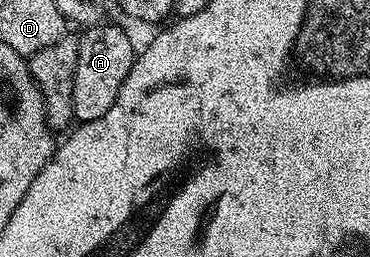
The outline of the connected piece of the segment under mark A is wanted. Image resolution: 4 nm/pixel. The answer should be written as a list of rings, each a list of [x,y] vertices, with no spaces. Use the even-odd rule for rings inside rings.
[[[96,23],[84,28],[78,34],[77,71],[73,75],[73,111],[74,120],[82,123],[101,119],[109,107],[117,99],[117,91],[121,91],[121,83],[125,83],[125,75],[133,67],[137,56],[137,45],[119,25],[103,25]]]

